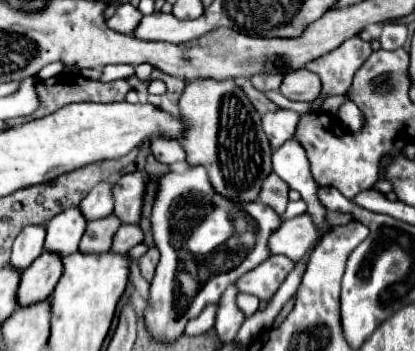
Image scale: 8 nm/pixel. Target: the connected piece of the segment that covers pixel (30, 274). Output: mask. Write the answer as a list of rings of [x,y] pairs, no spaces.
[[[43,252],[27,270],[23,270],[19,286],[19,304],[29,306],[31,302],[47,300],[63,274],[61,256],[55,252]]]

